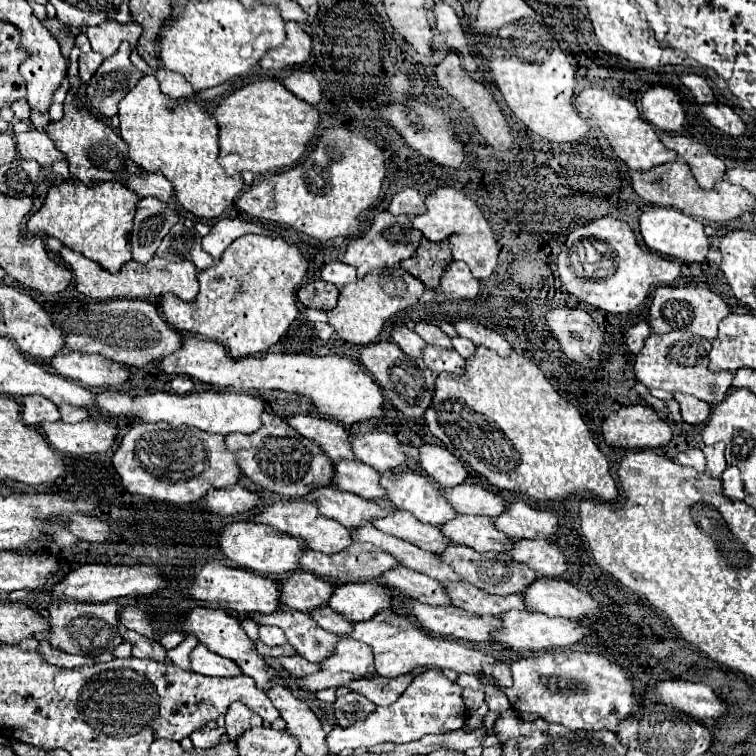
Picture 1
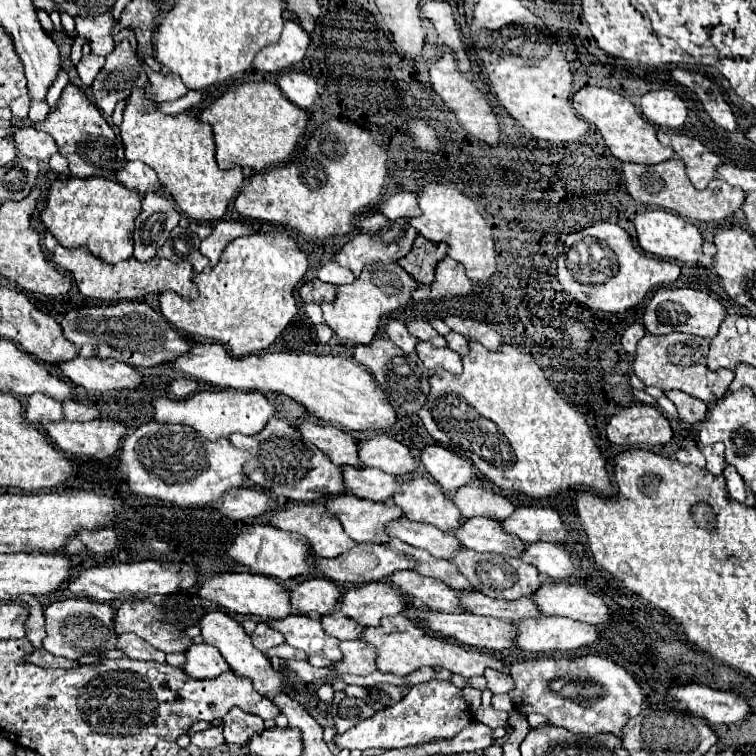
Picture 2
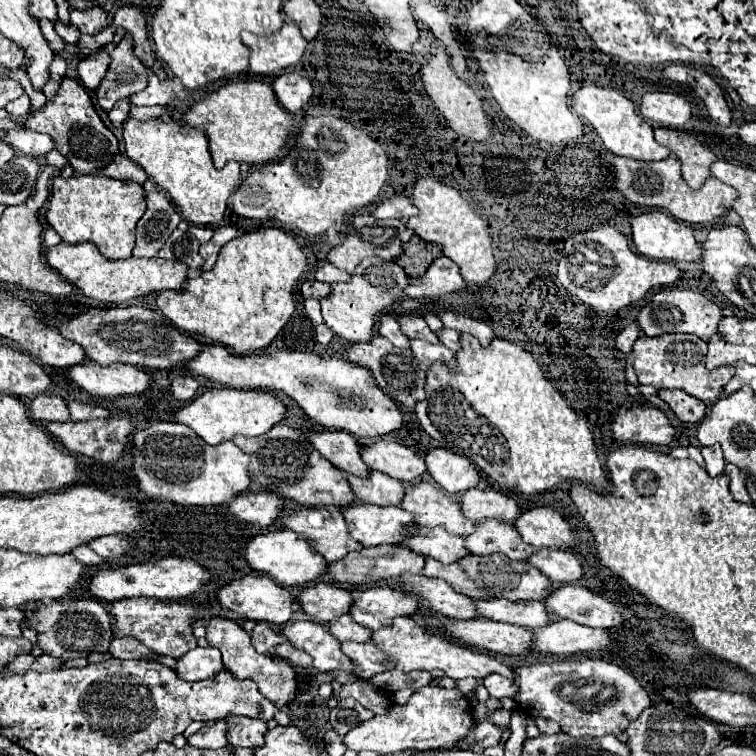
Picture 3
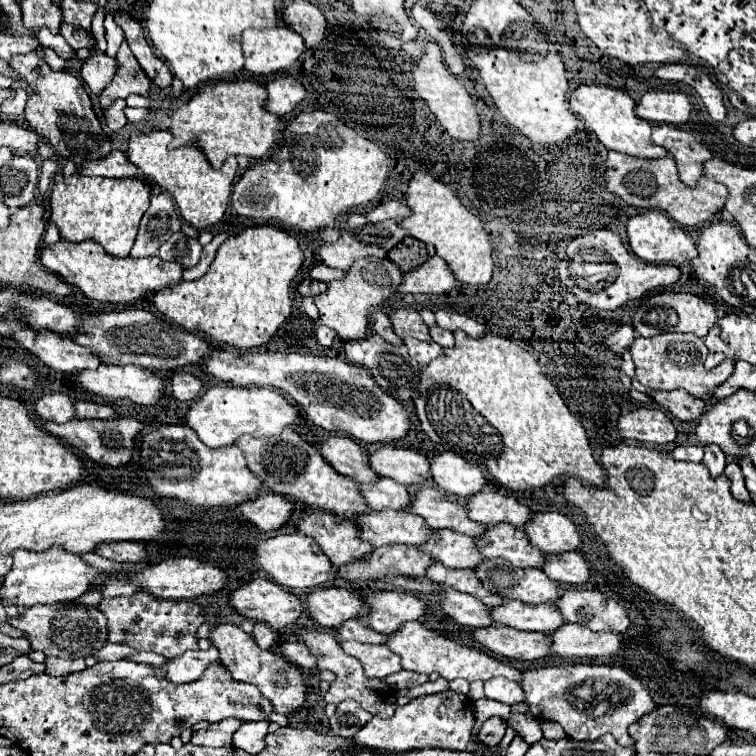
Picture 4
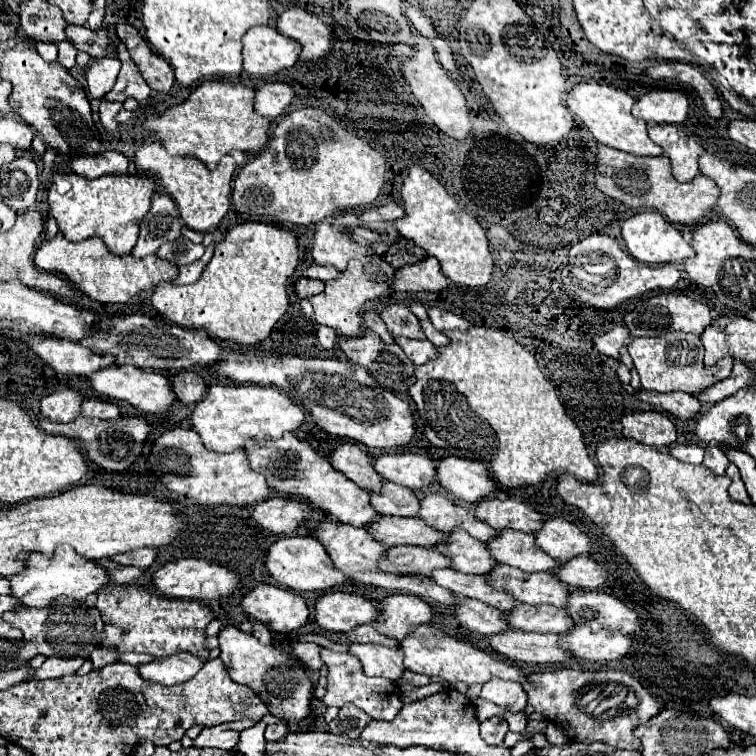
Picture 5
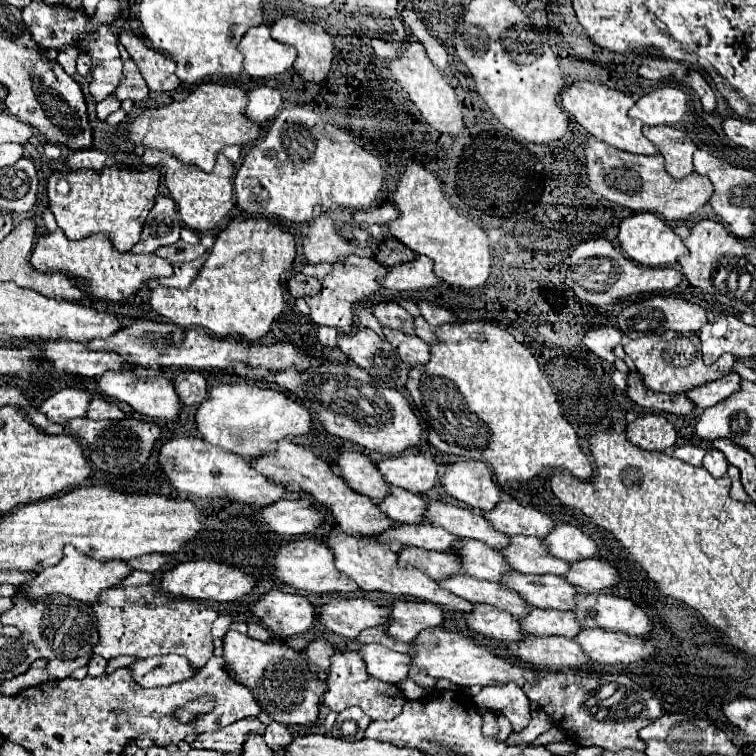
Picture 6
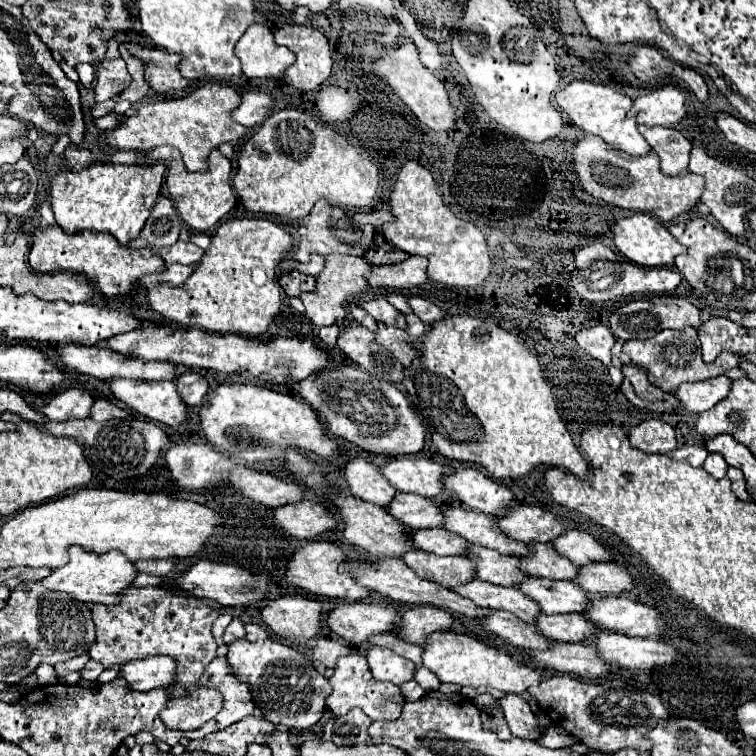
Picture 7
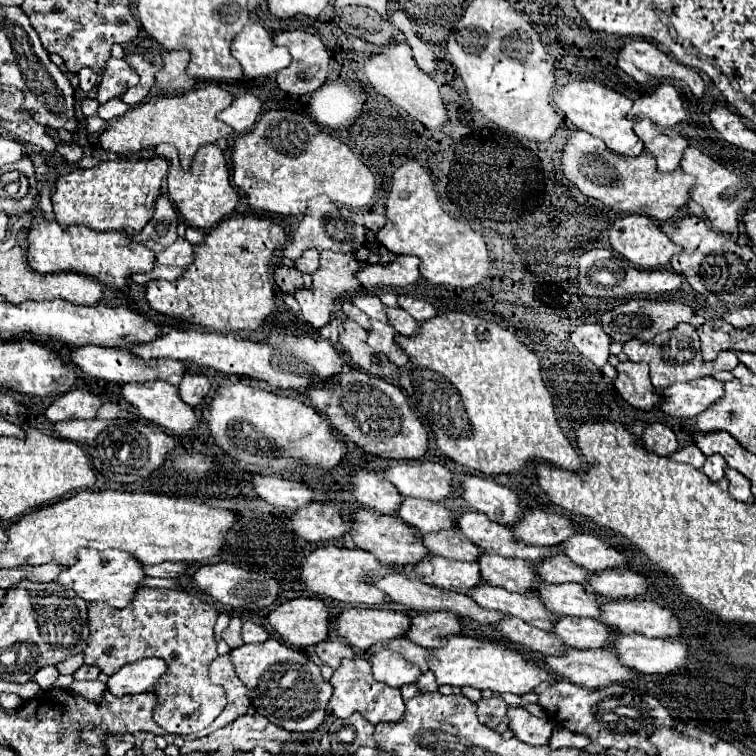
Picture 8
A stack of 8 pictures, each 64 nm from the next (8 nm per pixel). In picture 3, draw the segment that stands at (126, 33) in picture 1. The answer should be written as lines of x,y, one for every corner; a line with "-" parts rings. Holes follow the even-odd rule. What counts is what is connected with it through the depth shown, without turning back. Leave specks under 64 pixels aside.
92,8
90,12
72,12
70,10
70,22
82,32
82,34
90,34
96,36
98,32
102,32
108,24
108,12
102,8

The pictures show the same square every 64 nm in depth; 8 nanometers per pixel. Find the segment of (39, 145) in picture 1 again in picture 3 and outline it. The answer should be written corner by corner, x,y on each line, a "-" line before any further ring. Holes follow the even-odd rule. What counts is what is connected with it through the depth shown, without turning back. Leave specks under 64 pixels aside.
12,128
12,130
8,130
4,140
8,144
12,144
16,150
20,150
22,154
32,156
32,158
42,158
50,150
56,148
54,140
48,134
40,134
40,132
28,130
28,128

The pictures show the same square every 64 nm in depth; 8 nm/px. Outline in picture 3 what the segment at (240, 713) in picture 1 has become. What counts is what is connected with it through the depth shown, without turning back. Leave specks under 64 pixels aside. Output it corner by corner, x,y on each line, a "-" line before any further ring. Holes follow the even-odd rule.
228,716
228,742
234,746
256,748
264,740
264,720
248,718
248,716

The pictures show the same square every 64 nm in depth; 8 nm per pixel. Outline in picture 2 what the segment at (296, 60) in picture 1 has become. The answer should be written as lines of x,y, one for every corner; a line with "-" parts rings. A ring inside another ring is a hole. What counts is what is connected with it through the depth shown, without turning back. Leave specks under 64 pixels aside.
286,20
280,40
260,50
260,54
254,60
254,68
264,72
280,72
292,64
302,62
308,44
310,36
304,32
304,28
296,20

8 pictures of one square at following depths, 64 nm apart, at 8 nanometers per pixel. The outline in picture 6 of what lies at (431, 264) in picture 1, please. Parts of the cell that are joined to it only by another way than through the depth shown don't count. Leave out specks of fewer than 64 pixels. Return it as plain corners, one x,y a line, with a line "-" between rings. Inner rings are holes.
386,238
374,258
376,258
380,264
384,264
384,266
396,266
396,264
404,264
404,262
416,260
416,258
418,258
418,252
406,248
400,240

